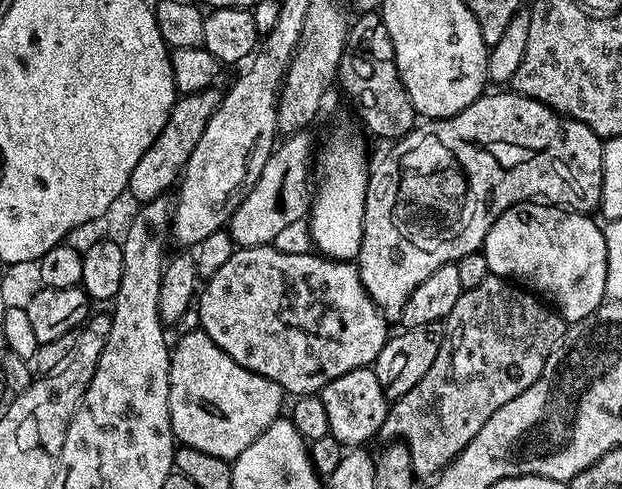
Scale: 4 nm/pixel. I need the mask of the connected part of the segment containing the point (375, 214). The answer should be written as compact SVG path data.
M495 90L492 96L490 94L480 96L456 116L448 116L446 120L420 123L408 136L402 136L388 147L391 149L384 154L383 161L376 168L374 165L370 169L367 178L363 237L359 247L357 267L369 298L373 298L373 302L388 322L398 321L405 310L405 302L409 302L409 294L413 294L413 290L421 286L421 282L425 282L429 274L433 274L433 270L446 264L453 264L456 260L465 258L465 254L480 251L491 224L497 222L497 218L501 218L501 214L505 214L505 210L509 210L515 204L539 201L558 204L559 207L569 208L573 212L594 213L594 208L596 211L603 203L603 146L604 141L593 130L589 130L585 122L560 116L549 106L528 96L521 96L514 90Z

